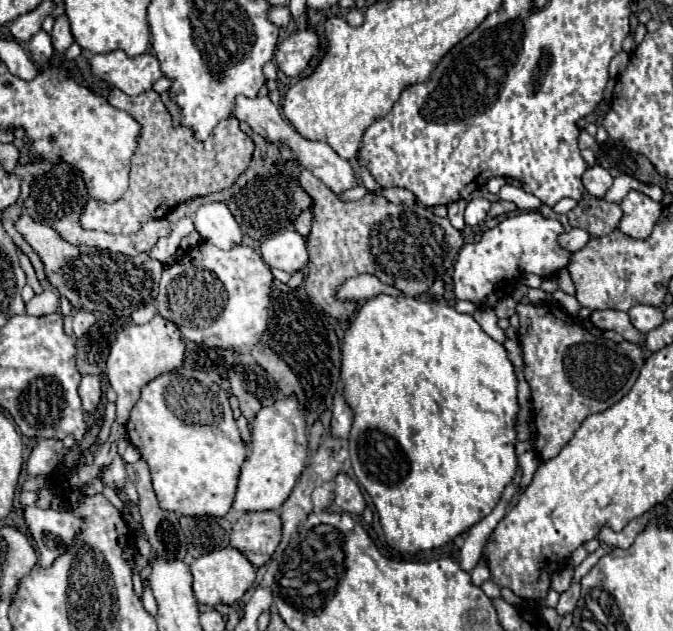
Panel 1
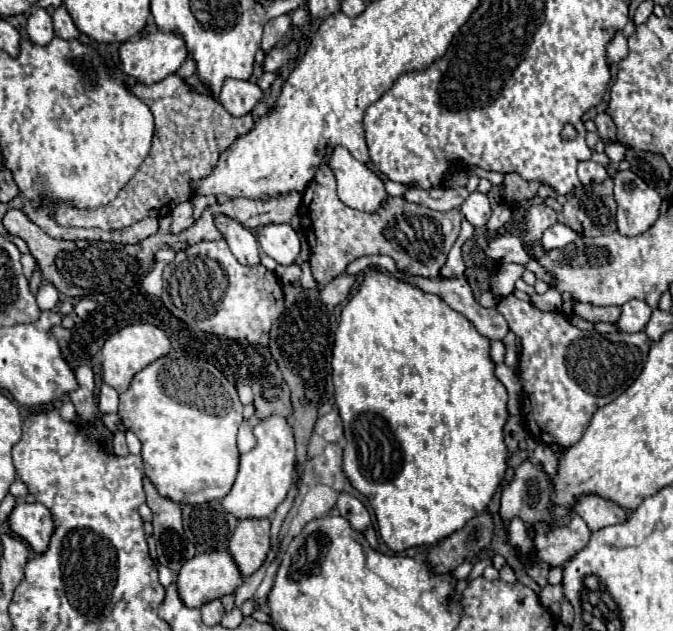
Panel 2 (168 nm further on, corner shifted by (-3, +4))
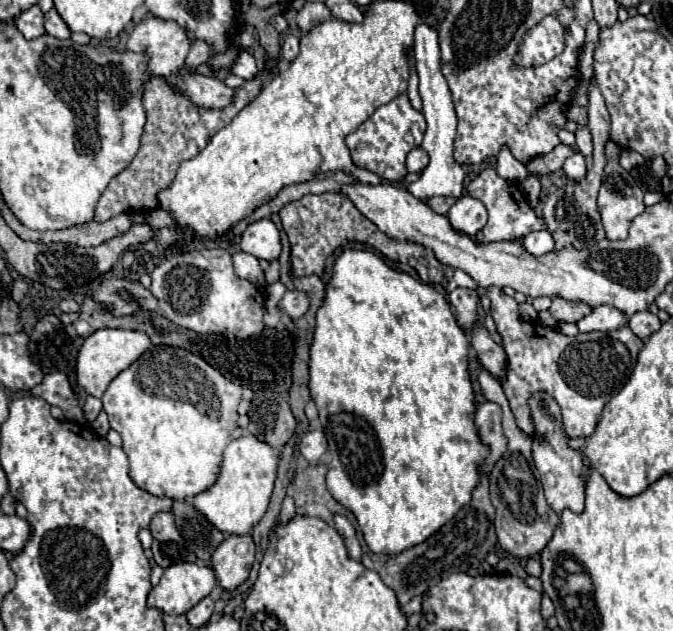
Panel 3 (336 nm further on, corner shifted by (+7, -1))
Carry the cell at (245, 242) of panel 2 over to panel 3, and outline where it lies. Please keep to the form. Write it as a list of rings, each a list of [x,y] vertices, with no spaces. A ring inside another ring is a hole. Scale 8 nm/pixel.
[[[233,253],[233,267],[235,267],[237,277],[247,279],[251,283],[259,283],[259,287],[267,287],[263,271],[259,267],[259,261],[253,255],[249,255],[249,253]]]

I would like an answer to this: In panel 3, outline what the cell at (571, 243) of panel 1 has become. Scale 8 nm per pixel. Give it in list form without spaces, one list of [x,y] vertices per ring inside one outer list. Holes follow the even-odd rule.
[[[541,229],[541,231],[533,231],[533,233],[525,235],[523,247],[531,255],[545,255],[545,253],[555,249],[555,239],[553,239],[553,235],[549,235],[549,231]]]

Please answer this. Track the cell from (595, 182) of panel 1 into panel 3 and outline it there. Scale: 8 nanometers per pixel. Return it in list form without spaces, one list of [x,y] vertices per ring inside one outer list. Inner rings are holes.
[[[581,153],[571,155],[571,157],[565,161],[563,171],[565,171],[565,175],[567,175],[571,181],[583,181],[583,179],[585,179],[585,175],[587,175],[585,157],[583,157]]]

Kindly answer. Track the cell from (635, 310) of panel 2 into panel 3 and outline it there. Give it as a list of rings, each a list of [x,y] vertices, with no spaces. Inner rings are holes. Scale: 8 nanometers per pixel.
[[[601,305],[591,311],[591,315],[583,317],[577,327],[581,333],[591,333],[591,331],[617,331],[617,327],[627,325],[627,317],[617,311],[617,307]]]

